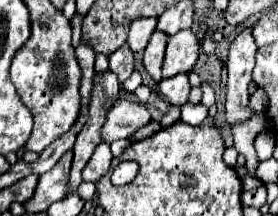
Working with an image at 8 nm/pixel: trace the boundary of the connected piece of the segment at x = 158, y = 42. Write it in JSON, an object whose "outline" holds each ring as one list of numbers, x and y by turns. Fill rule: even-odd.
{"outline":[[155,31,149,39,149,45,145,49,145,55,143,55,143,65,147,69,147,73,155,79,155,81,161,81,161,63,163,63,163,55,165,55,165,47,167,47,167,39,169,35,163,33,163,31]]}

